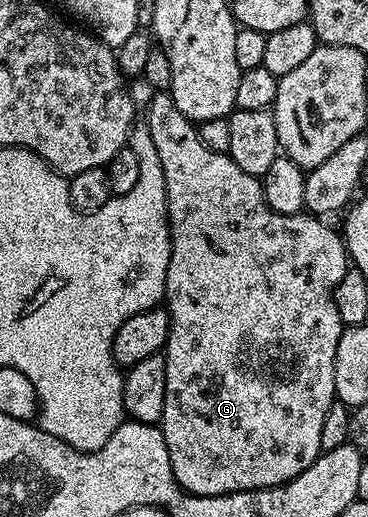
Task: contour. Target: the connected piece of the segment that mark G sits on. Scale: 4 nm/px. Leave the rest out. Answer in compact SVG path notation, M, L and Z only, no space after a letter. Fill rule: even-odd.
M168 93L151 94L150 104L146 107L146 119L144 125L152 133L152 142L156 145L156 153L160 153L160 166L164 169L164 181L166 182L166 216L170 222L170 260L168 261L168 273L166 274L166 294L164 296L165 310L170 312L170 332L166 338L166 346L164 354L166 357L166 384L164 385L164 409L162 410L162 418L160 426L162 428L162 436L164 437L164 445L168 445L168 457L172 461L172 473L176 477L179 487L183 491L189 491L192 495L227 495L228 493L236 493L237 491L259 491L260 489L268 489L269 487L280 487L283 483L288 483L296 478L300 473L304 473L304 469L308 469L308 465L315 463L322 454L322 446L320 445L320 428L324 426L324 417L328 417L328 409L334 404L334 386L336 385L336 373L334 372L334 362L336 361L336 345L340 341L340 333L343 329L343 321L340 313L336 309L336 301L334 294L336 293L336 285L340 285L340 277L344 277L344 273L348 269L348 256L346 253L346 245L341 234L338 235L329 227L329 222L323 221L321 218L315 217L309 213L299 213L296 215L281 215L272 210L266 204L266 198L262 192L262 184L259 176L249 175L244 173L244 169L240 169L240 165L236 165L236 161L232 161L229 154L213 151L208 149L208 145L204 145L204 141L200 141L198 136L198 127L191 123L188 117L184 117L184 113L180 113L180 109L176 109L176 101Z

